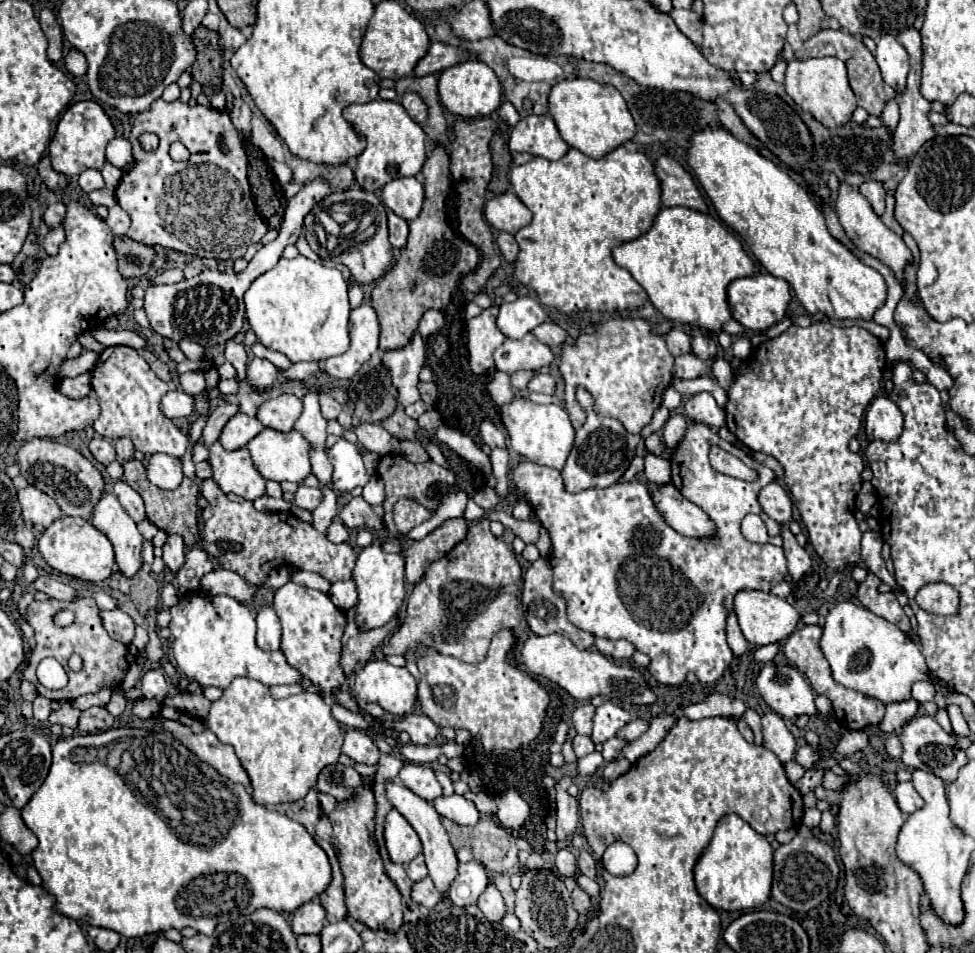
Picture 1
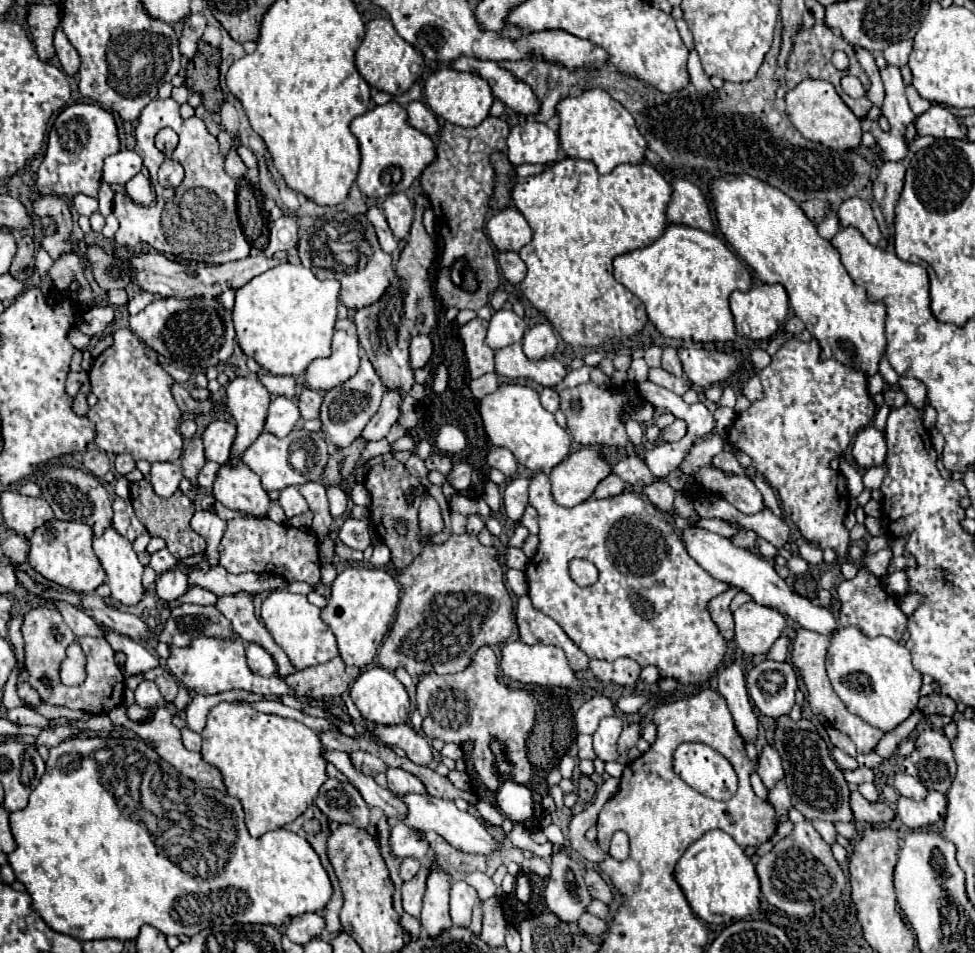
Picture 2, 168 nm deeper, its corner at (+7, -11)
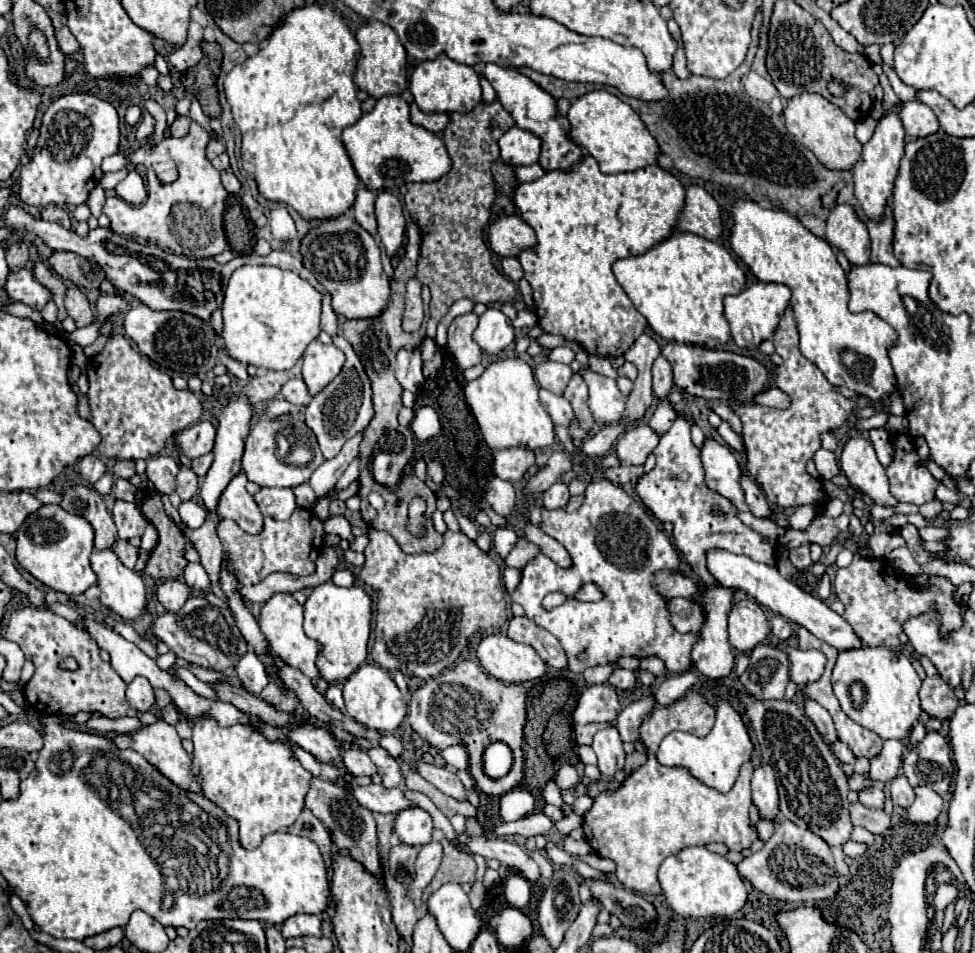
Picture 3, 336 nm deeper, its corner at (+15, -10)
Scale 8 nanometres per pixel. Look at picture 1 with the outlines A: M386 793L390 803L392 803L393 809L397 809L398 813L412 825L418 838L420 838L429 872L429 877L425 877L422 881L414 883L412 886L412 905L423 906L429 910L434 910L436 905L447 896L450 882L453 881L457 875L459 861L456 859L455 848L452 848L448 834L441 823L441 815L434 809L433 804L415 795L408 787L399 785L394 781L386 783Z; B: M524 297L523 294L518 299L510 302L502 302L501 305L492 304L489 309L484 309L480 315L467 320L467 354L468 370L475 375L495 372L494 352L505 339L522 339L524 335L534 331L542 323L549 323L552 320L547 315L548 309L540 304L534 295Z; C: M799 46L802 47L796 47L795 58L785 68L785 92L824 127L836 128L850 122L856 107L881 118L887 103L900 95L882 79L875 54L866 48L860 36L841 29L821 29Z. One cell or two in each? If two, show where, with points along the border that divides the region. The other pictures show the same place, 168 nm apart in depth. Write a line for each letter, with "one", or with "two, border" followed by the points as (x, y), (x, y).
A: two, border (429, 875), (435, 887), (444, 896)
B: two, border (499, 306), (496, 315), (496, 325), (506, 337)
C: two, border (795, 58), (815, 55), (830, 55), (838, 58), (846, 67), (848, 83), (857, 106)

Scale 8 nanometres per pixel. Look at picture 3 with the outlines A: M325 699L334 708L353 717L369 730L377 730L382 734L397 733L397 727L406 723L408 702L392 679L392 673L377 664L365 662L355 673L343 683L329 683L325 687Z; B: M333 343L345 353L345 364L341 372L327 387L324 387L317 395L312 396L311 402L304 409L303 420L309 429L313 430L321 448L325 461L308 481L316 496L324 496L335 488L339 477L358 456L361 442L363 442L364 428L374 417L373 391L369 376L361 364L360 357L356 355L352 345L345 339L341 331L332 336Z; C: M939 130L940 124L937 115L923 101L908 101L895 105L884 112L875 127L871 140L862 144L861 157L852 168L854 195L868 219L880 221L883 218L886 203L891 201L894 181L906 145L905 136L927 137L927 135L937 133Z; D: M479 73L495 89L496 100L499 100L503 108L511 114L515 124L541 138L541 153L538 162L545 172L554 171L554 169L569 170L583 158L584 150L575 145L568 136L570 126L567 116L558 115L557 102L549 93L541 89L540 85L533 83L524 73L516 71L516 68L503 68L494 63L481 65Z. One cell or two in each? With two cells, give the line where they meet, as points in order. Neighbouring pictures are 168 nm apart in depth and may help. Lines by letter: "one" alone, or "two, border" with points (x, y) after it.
A: two, border (342, 683), (341, 694), (346, 713)
B: two, border (363, 430), (358, 430), (342, 445), (334, 456), (326, 460)
C: two, border (902, 104), (899, 117), (906, 134)
D: one

